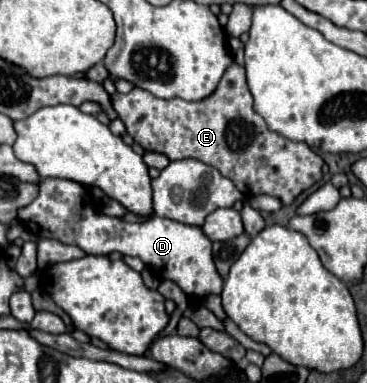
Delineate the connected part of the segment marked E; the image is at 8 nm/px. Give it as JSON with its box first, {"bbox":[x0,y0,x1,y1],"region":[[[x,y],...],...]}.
{"bbox":[111,63,323,205],"region":[[[231,63],[229,69],[223,73],[217,89],[201,99],[201,101],[183,101],[183,99],[159,99],[153,97],[145,89],[133,87],[129,93],[115,93],[111,95],[111,105],[119,113],[119,119],[125,123],[127,133],[133,137],[135,143],[139,143],[145,151],[155,151],[167,155],[171,161],[177,159],[199,159],[211,167],[215,167],[223,177],[231,179],[235,187],[245,195],[273,195],[279,197],[285,205],[293,203],[299,193],[313,187],[323,177],[323,159],[313,153],[305,143],[289,141],[287,137],[269,131],[263,117],[253,111],[253,97],[247,87],[245,69],[237,63]]]}

